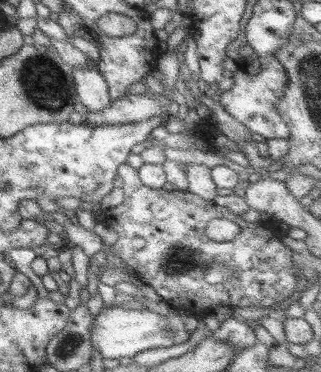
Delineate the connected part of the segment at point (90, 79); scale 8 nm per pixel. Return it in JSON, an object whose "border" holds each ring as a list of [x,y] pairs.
{"border":[[[72,67],[77,100],[90,113],[104,111],[111,102],[105,79],[94,67]]]}

